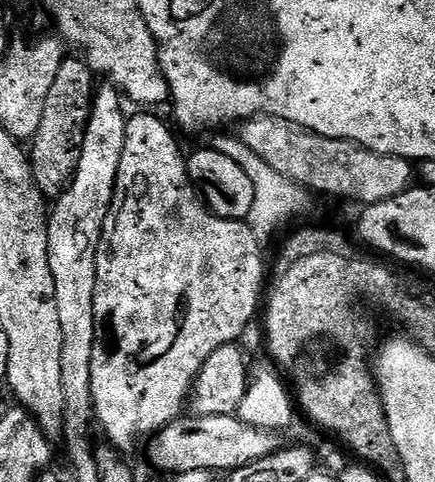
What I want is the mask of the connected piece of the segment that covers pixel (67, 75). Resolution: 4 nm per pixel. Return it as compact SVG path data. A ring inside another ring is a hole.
M82 58L63 59L62 65L56 70L52 90L48 90L48 98L44 101L44 116L40 118L40 126L30 141L32 148L29 147L28 150L33 180L42 196L48 200L56 200L65 192L76 166L79 165L95 91L96 76L88 67L87 61Z

